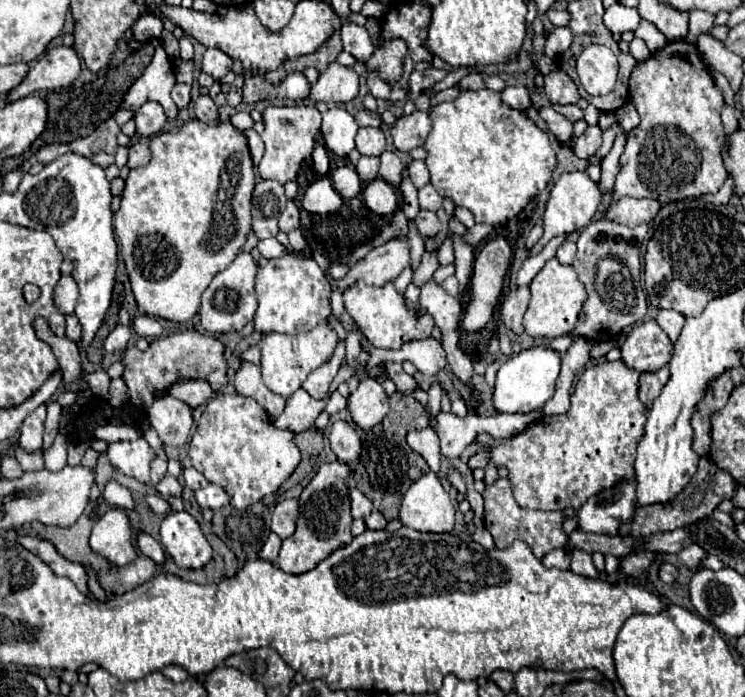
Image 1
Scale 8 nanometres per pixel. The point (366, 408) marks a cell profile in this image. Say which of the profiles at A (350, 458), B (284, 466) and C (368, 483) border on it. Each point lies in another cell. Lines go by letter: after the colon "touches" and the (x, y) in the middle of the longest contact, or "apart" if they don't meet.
A: touches (354, 424)
B: apart
C: touches (387, 412)

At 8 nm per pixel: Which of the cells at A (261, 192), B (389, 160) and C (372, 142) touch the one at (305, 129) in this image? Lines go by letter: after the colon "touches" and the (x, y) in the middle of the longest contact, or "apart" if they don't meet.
A: touches (275, 180)
B: apart
C: apart

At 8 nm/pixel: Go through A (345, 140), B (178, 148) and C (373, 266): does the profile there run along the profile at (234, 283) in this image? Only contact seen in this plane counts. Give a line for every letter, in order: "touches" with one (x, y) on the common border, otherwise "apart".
A: apart
B: touches (211, 281)
C: apart

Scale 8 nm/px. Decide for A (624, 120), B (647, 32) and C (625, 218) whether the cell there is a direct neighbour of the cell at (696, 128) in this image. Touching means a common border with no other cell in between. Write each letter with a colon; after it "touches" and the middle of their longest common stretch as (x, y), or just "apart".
A: touches (638, 113)
B: touches (661, 47)
C: touches (638, 198)

